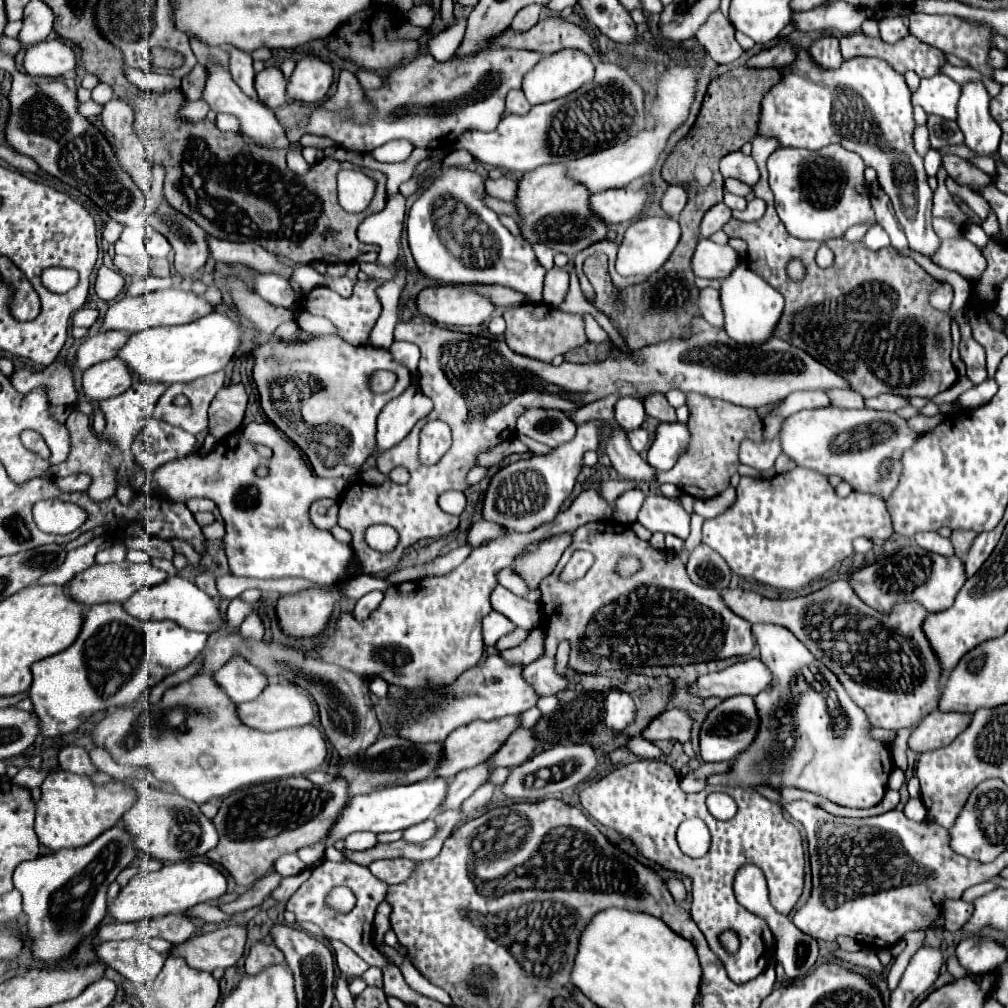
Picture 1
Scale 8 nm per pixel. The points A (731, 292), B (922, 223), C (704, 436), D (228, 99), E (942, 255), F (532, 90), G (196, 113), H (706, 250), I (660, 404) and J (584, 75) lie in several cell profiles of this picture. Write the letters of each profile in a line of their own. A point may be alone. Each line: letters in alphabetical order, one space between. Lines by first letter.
A
B
C
D
E
F J
G
H
I

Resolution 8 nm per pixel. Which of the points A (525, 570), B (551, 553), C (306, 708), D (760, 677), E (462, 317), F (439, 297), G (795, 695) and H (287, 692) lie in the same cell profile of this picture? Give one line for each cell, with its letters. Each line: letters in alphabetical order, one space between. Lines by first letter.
A B
C H
D
E F
G

